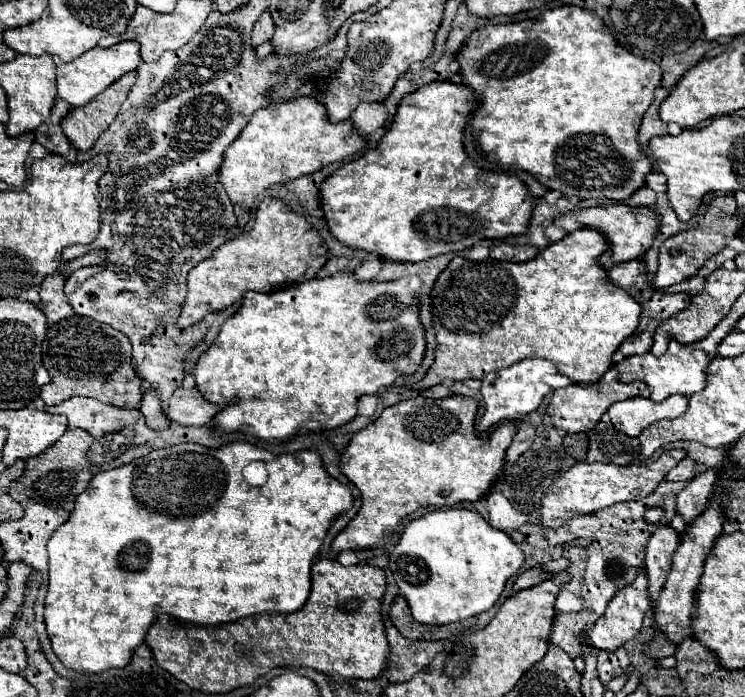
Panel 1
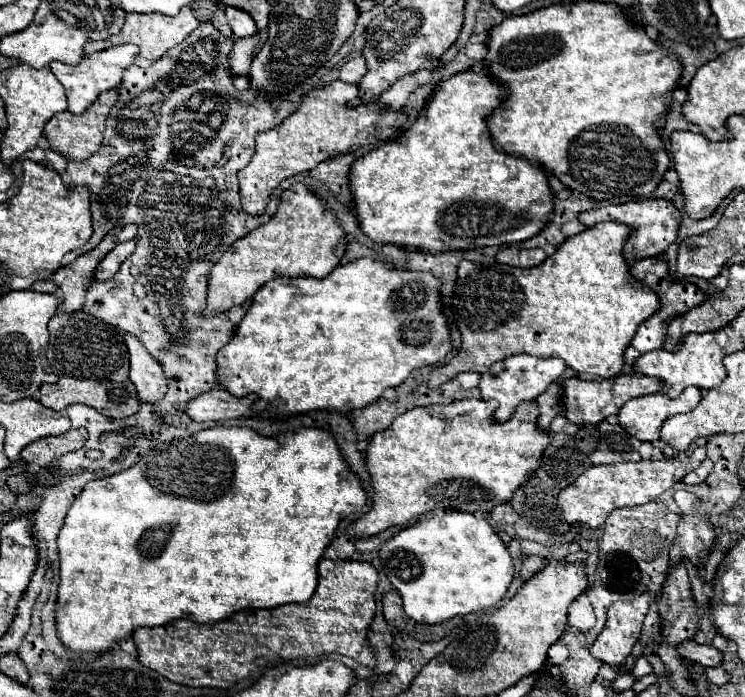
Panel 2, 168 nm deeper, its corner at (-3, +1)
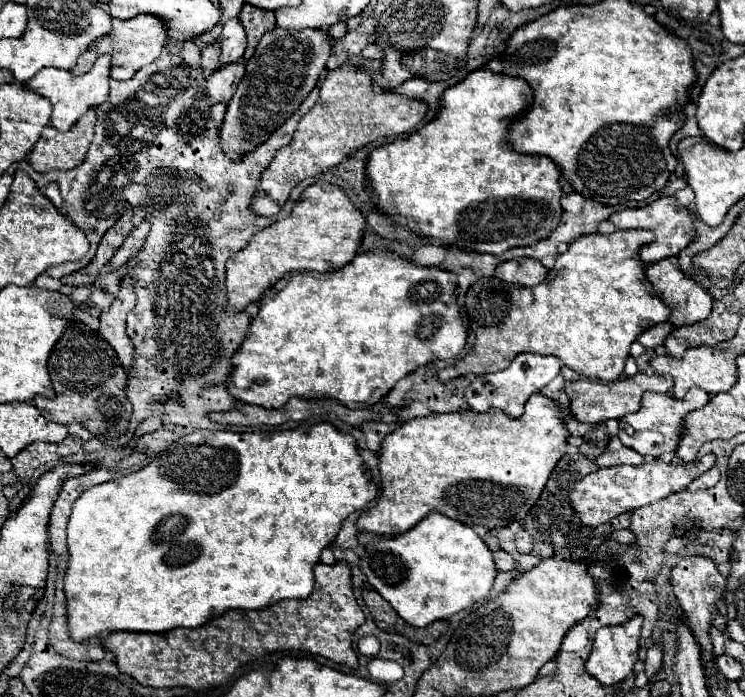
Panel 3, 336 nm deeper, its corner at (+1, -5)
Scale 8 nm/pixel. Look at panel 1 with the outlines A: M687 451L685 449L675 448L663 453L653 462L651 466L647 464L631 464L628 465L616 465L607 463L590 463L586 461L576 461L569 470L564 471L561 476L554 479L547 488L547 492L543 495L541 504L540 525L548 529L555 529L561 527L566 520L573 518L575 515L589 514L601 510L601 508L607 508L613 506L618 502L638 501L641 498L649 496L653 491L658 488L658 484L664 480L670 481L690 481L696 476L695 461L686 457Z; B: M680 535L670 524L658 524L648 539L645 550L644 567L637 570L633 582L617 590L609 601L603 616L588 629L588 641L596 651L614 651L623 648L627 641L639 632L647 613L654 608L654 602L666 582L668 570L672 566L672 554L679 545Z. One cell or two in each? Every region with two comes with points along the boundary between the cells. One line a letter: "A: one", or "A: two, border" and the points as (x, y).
A: two, border (686, 457), (681, 458), (664, 475), (664, 478)
B: two, border (643, 568), (647, 579), (649, 596), (653, 602)

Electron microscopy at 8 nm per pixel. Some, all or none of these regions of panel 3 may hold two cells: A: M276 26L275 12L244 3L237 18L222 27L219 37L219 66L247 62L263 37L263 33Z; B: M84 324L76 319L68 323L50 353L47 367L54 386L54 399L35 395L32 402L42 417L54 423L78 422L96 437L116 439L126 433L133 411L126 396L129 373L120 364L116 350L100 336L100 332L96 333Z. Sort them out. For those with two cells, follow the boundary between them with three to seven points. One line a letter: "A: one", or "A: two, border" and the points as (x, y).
A: two, border (238, 17), (246, 35), (246, 47), (241, 58), (242, 60)
B: one

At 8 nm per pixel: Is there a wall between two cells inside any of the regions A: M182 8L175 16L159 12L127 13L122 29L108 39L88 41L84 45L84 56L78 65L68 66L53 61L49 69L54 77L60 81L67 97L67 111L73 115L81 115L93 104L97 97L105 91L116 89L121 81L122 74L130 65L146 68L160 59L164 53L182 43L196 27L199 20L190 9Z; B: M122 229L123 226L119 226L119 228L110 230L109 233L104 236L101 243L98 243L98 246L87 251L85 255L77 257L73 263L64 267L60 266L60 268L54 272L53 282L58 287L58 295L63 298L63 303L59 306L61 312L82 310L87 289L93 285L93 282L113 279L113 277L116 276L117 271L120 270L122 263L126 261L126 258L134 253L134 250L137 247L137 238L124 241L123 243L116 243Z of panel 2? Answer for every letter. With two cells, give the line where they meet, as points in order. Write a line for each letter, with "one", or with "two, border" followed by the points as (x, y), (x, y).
A: two, border (84, 56), (115, 44), (132, 43), (138, 50), (134, 60), (135, 63)
B: two, border (116, 243), (97, 264), (92, 277), (93, 281)

